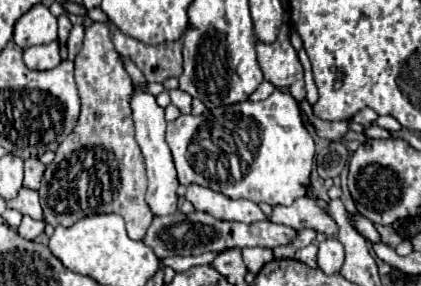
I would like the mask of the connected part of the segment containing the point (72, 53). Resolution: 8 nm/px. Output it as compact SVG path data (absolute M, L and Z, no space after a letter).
M74 25L68 37L68 59L74 61L74 57L78 55L80 47L82 47L82 39L84 39L84 25Z

